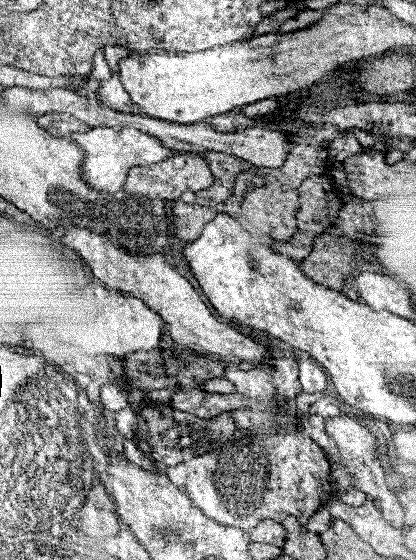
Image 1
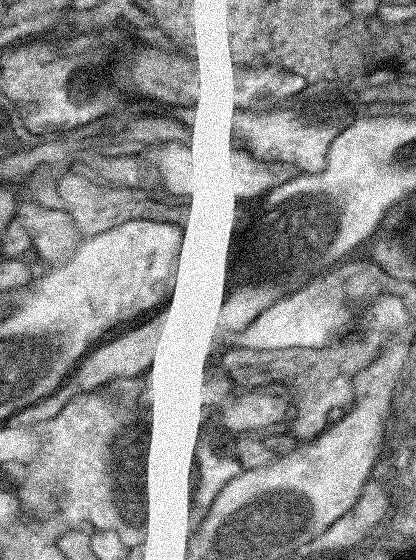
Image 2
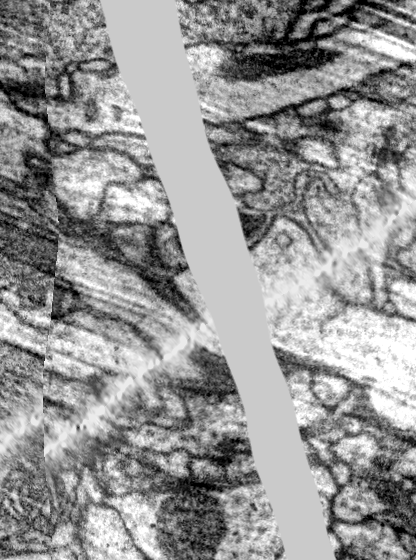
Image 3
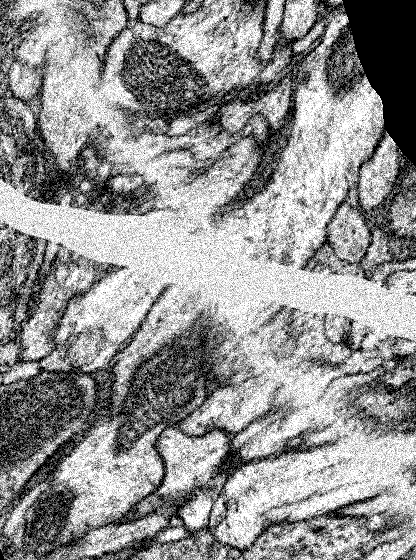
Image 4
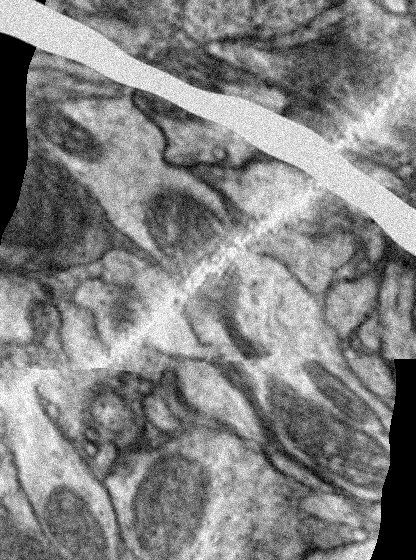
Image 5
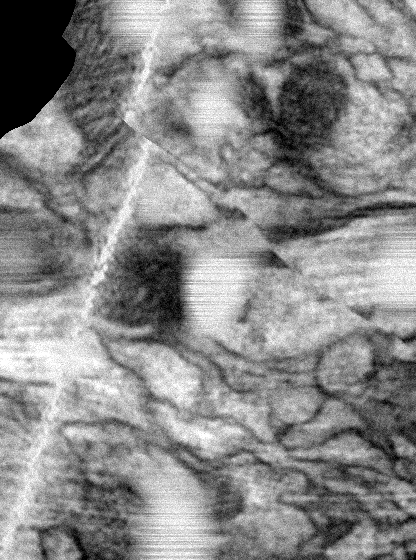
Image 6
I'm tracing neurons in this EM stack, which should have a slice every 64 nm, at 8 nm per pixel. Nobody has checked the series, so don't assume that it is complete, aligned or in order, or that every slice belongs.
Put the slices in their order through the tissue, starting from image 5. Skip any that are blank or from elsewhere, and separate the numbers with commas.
5, 2, 6, 4, 1, 3

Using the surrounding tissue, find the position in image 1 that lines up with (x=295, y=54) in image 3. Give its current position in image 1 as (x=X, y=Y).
(x=257, y=52)

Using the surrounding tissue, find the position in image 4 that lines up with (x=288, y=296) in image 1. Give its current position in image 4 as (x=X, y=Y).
(x=297, y=214)

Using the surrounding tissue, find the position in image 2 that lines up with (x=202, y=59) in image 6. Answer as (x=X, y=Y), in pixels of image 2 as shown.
(x=299, y=449)

